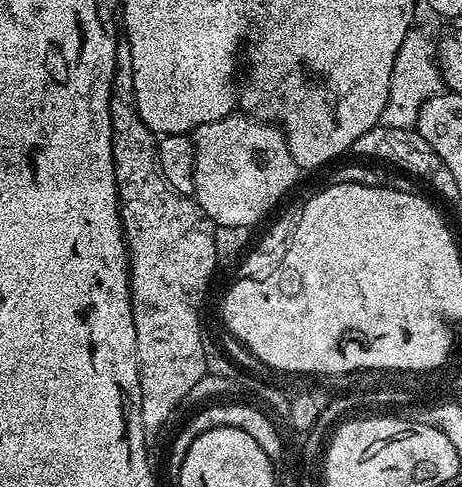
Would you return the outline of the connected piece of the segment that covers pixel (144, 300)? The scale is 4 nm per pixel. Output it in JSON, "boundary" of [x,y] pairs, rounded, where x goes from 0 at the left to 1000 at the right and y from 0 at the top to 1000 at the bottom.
{"boundary":[[[264,88],[255,97],[255,144],[247,148],[247,185],[238,197],[238,242],[242,244],[242,318],[247,320],[247,357],[255,386],[255,427],[264,441],[264,474],[273,480],[273,507],[281,530],[281,620],[286,622],[286,663],[294,671],[294,729],[299,731],[299,768],[303,770],[303,803],[307,805],[307,867],[318,891],[333,893],[351,881],[351,871],[377,848],[377,838],[400,825],[405,811],[426,801],[437,789],[437,776],[448,772],[444,749],[444,713],[448,702],[437,696],[437,659],[429,649],[437,643],[437,616],[455,593],[455,575],[463,569],[463,550],[476,542],[468,515],[468,491],[461,454],[446,444],[446,435],[429,423],[418,405],[400,405],[372,392],[368,378],[342,341],[342,281],[303,244],[299,222],[290,209],[290,172],[286,170],[286,113],[281,94]]]}

